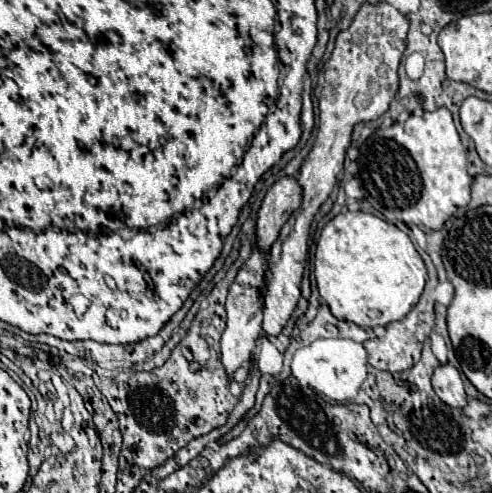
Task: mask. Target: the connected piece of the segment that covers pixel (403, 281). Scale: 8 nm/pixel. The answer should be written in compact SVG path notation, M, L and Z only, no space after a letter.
M345 211L321 231L315 251L315 279L319 295L341 321L377 327L401 321L417 305L427 269L407 233L377 215Z

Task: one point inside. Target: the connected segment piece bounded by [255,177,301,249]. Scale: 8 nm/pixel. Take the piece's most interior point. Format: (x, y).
(283, 198)

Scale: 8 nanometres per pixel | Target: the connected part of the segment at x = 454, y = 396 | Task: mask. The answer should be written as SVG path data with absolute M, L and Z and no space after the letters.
M449 363L439 365L435 369L435 373L433 373L433 389L439 395L439 399L443 403L447 403L449 407L465 407L467 405L463 379L461 379L459 371Z

